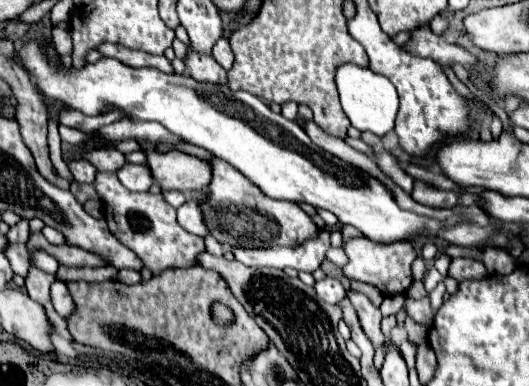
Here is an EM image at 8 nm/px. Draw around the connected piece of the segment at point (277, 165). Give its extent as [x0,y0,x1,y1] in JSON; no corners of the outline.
[18,42,464,244]

